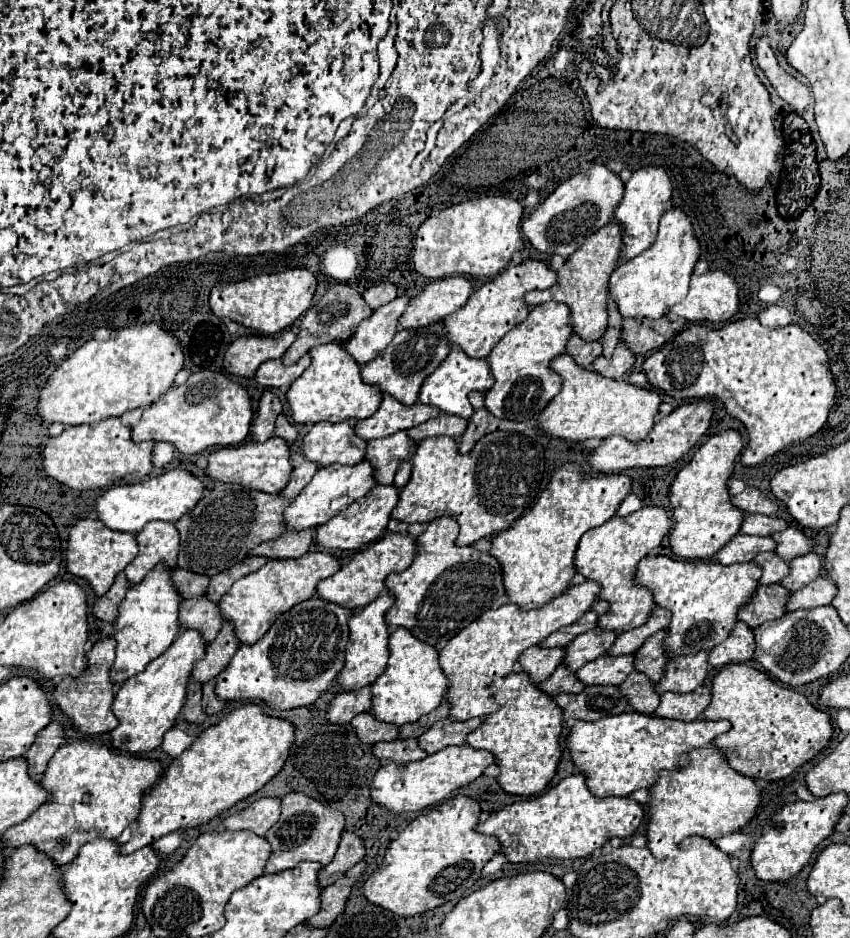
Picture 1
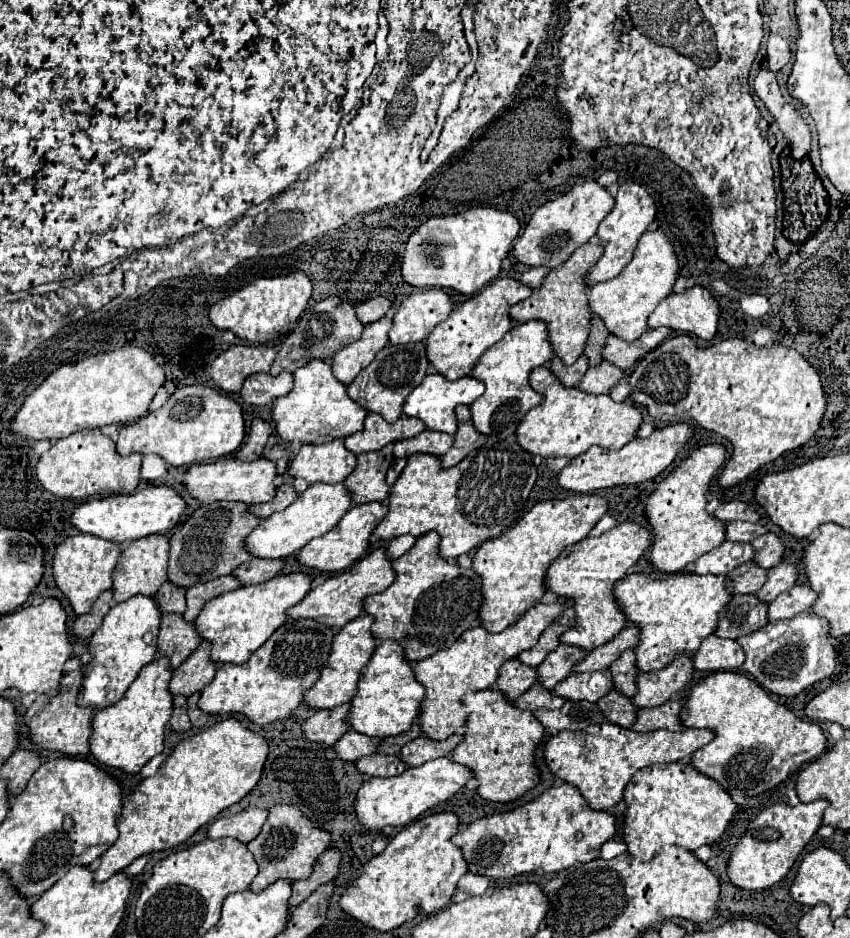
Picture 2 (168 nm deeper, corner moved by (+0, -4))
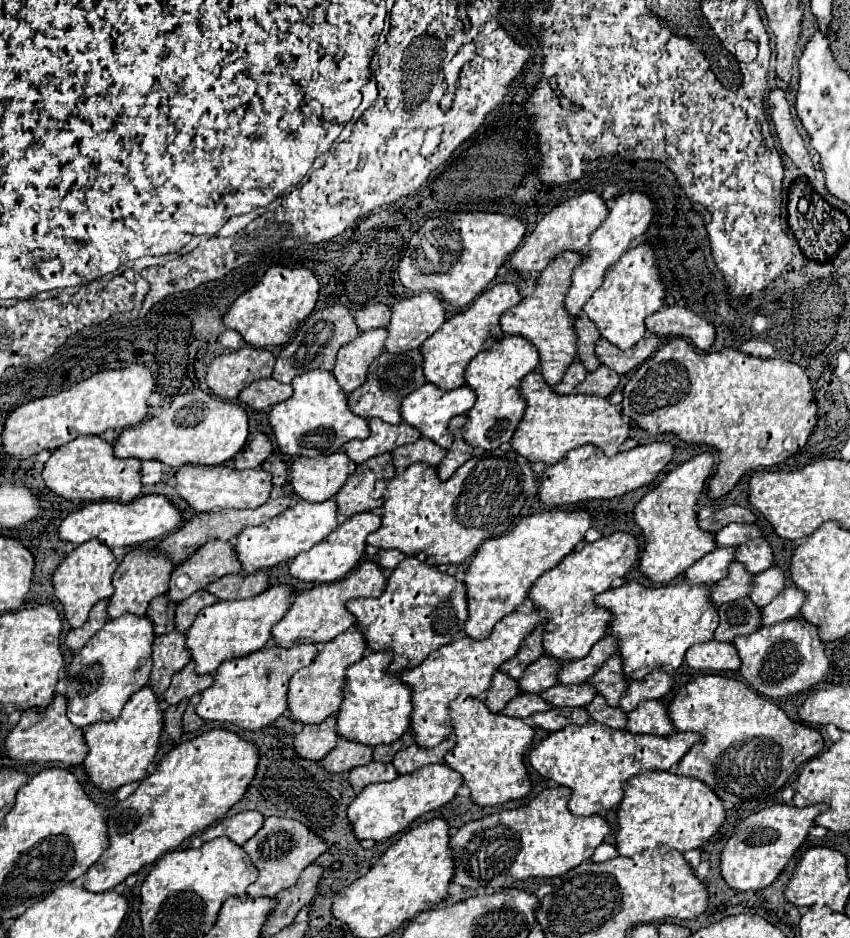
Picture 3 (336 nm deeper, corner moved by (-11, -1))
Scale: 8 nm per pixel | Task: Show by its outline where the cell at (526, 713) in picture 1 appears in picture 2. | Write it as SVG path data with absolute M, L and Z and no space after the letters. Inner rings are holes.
M498 689L474 691L462 697L466 705L468 721L464 741L452 751L452 759L472 769L480 781L478 793L488 801L516 801L526 791L540 783L540 771L536 767L536 747L542 741L546 729L538 723L536 715L528 709L514 707L506 695Z

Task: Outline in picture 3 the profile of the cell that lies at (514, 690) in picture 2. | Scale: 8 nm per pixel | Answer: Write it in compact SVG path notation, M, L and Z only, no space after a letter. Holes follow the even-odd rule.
M495 672L493 680L491 680L491 688L489 688L487 698L485 698L485 706L491 712L501 712L505 708L505 704L511 698L515 698L517 694L519 694L517 680L511 680L509 676L505 676L501 672Z

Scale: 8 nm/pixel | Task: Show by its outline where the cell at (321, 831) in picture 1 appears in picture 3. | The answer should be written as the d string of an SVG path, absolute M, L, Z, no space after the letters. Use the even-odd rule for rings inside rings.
M265 818L265 824L257 830L257 834L243 844L243 850L247 852L253 866L259 870L259 878L253 886L247 888L249 898L273 898L277 892L293 886L299 878L299 874L317 860L327 850L327 844L309 832L303 824L289 818Z

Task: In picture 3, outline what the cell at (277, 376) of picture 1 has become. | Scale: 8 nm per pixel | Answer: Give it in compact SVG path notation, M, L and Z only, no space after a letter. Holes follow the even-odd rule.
M267 378L267 380L259 380L259 382L253 382L251 386L247 386L239 394L239 400L253 410L267 412L273 404L287 400L291 394L293 394L293 388L289 384L281 384L273 378Z

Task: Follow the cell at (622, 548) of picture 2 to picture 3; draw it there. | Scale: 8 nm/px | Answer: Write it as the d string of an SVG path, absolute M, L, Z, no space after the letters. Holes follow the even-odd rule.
M615 532L603 536L591 544L585 544L581 552L567 554L561 564L539 576L529 588L529 598L537 610L545 610L545 632L543 632L543 652L561 662L573 662L585 658L591 646L607 634L609 612L597 608L593 598L605 592L615 578L623 578L631 566L639 560L639 540L627 532Z

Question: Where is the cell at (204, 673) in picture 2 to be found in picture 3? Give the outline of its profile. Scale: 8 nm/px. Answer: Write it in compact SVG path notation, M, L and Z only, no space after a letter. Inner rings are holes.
M189 662L183 670L179 670L179 672L173 676L171 686L169 686L167 692L165 692L165 702L167 702L167 704L179 704L181 700L191 698L193 694L199 694L199 692L203 692L205 688L209 688L209 686L213 684L213 676L211 676L211 674L197 676L193 666L195 666L195 664Z

